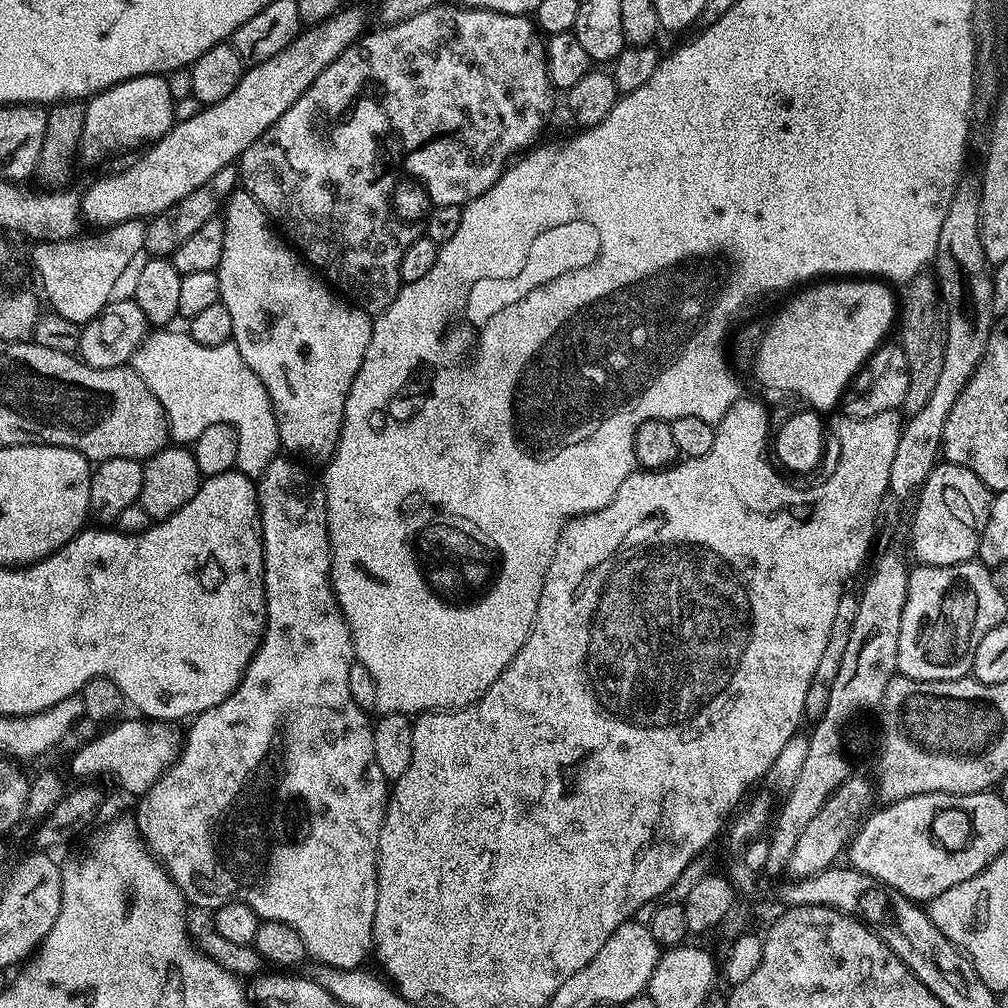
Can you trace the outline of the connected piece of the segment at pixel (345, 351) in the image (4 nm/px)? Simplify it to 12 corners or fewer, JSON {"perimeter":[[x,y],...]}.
{"perimeter":[[250,193],[222,219],[220,303],[283,451],[327,465],[373,317]]}

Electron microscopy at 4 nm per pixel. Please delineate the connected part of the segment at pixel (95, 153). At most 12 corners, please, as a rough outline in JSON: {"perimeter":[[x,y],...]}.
{"perimeter":[[163,75],[87,101],[78,156],[96,164],[172,129]]}

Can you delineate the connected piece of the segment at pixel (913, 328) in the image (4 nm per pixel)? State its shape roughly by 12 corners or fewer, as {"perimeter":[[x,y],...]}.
{"perimeter":[[921,274],[898,300],[910,366],[905,417],[926,406],[942,371],[936,282]]}

